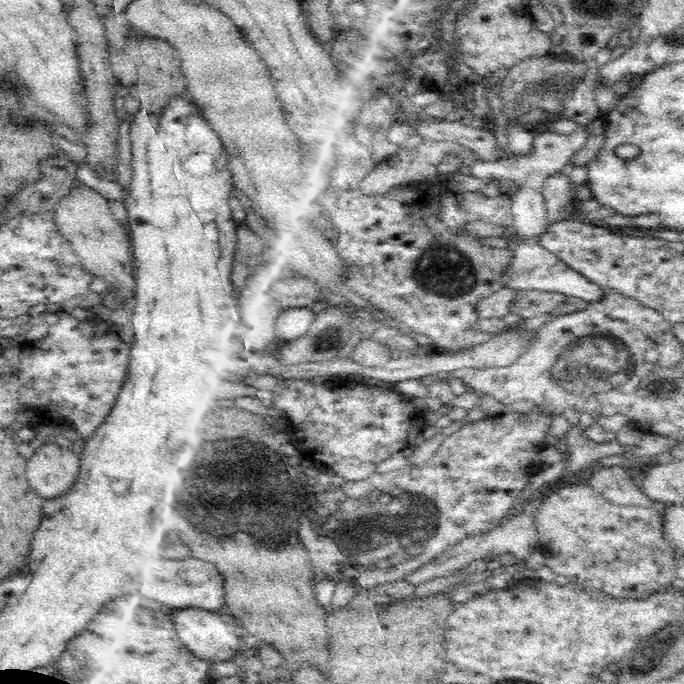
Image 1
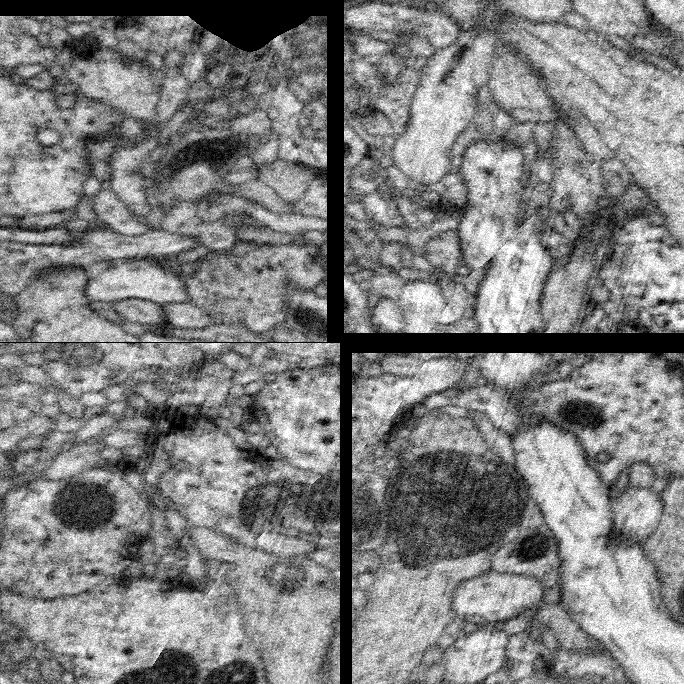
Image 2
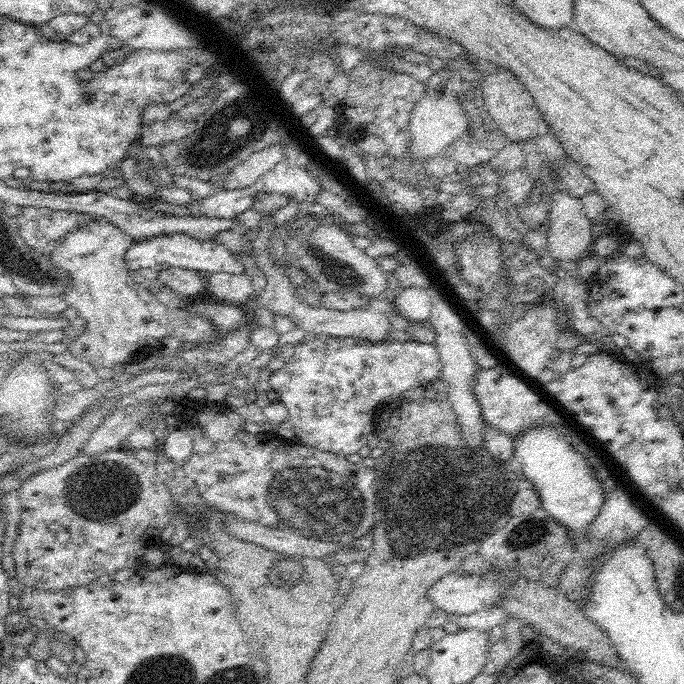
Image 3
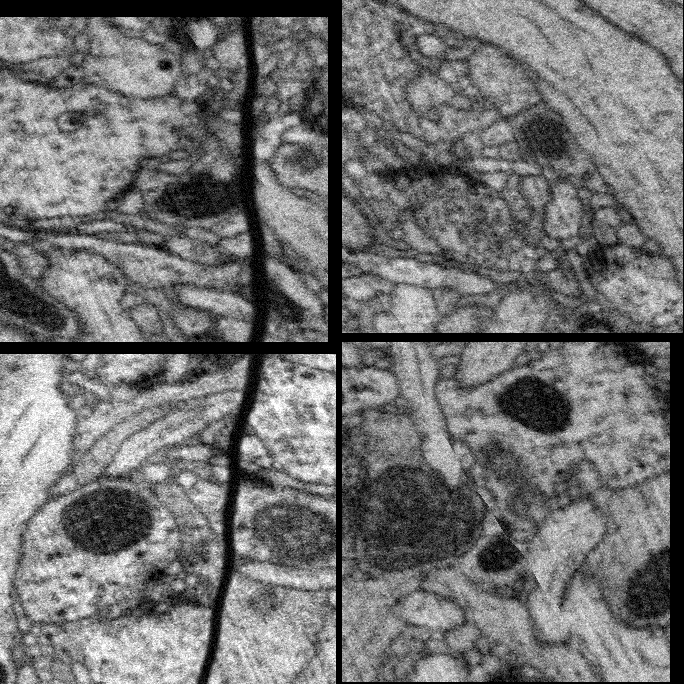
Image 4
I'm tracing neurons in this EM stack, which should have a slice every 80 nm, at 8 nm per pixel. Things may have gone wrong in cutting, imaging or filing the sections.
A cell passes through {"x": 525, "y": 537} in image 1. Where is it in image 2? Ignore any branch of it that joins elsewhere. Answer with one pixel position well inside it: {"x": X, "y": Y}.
{"x": 215, "y": 547}

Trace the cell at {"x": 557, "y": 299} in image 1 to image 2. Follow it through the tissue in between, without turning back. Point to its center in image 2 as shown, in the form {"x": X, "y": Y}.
{"x": 141, "y": 311}

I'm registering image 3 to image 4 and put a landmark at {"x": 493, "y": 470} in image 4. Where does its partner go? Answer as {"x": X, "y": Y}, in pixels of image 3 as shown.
{"x": 536, "y": 470}

